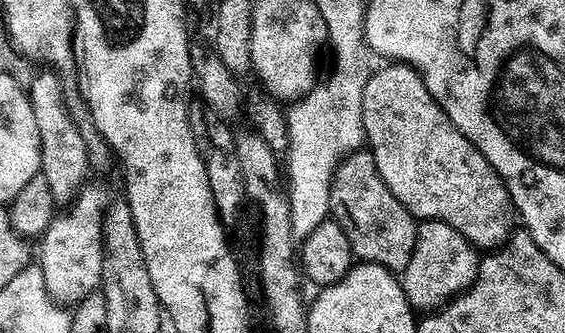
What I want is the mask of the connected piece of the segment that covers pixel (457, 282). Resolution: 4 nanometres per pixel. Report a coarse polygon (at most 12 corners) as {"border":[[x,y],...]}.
{"border":[[422,220],[401,272],[419,313],[474,283],[480,252],[453,225]]}

